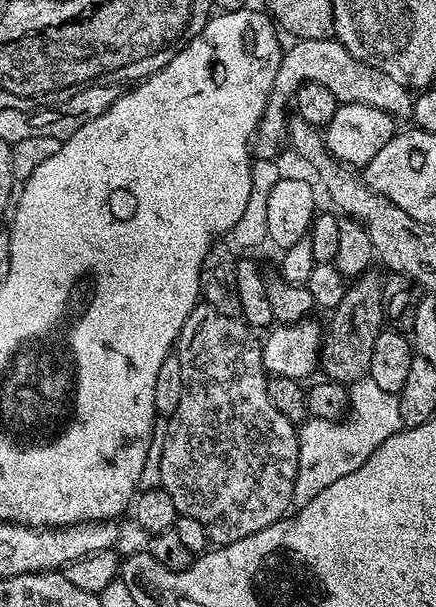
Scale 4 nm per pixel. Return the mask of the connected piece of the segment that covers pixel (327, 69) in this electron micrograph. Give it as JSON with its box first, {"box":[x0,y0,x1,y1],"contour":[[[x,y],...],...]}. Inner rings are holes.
{"box":[253,37,412,160],"contour":[[[334,37],[321,40],[301,38],[290,44],[291,47],[288,45],[284,49],[283,59],[277,68],[277,76],[271,89],[271,98],[267,101],[267,108],[263,119],[259,121],[257,137],[253,142],[254,153],[259,158],[275,160],[280,157],[278,154],[283,148],[285,150],[285,143],[288,141],[289,107],[297,88],[301,88],[306,82],[325,84],[325,88],[329,88],[329,92],[333,92],[333,96],[337,96],[341,104],[369,104],[373,108],[381,108],[381,112],[390,114],[396,120],[411,118],[412,91],[397,84],[397,80],[392,80],[390,76],[385,76],[385,72],[357,60],[357,56],[350,54]]]}

